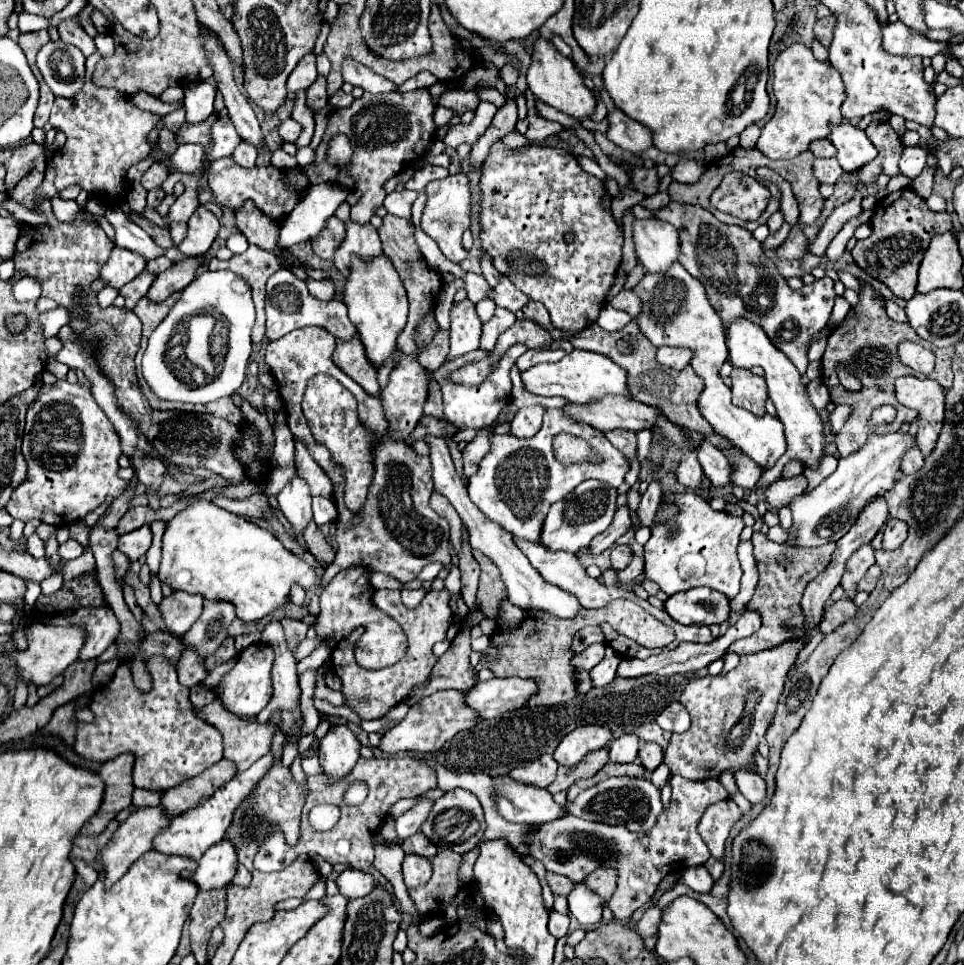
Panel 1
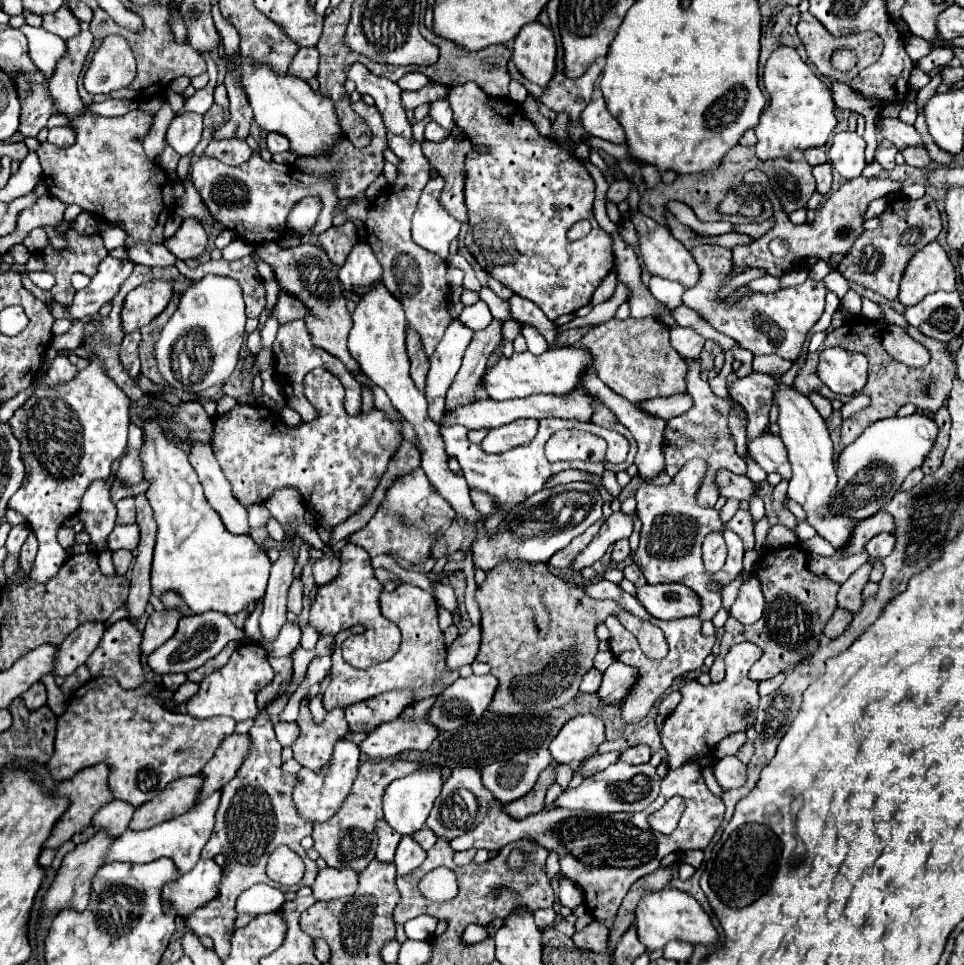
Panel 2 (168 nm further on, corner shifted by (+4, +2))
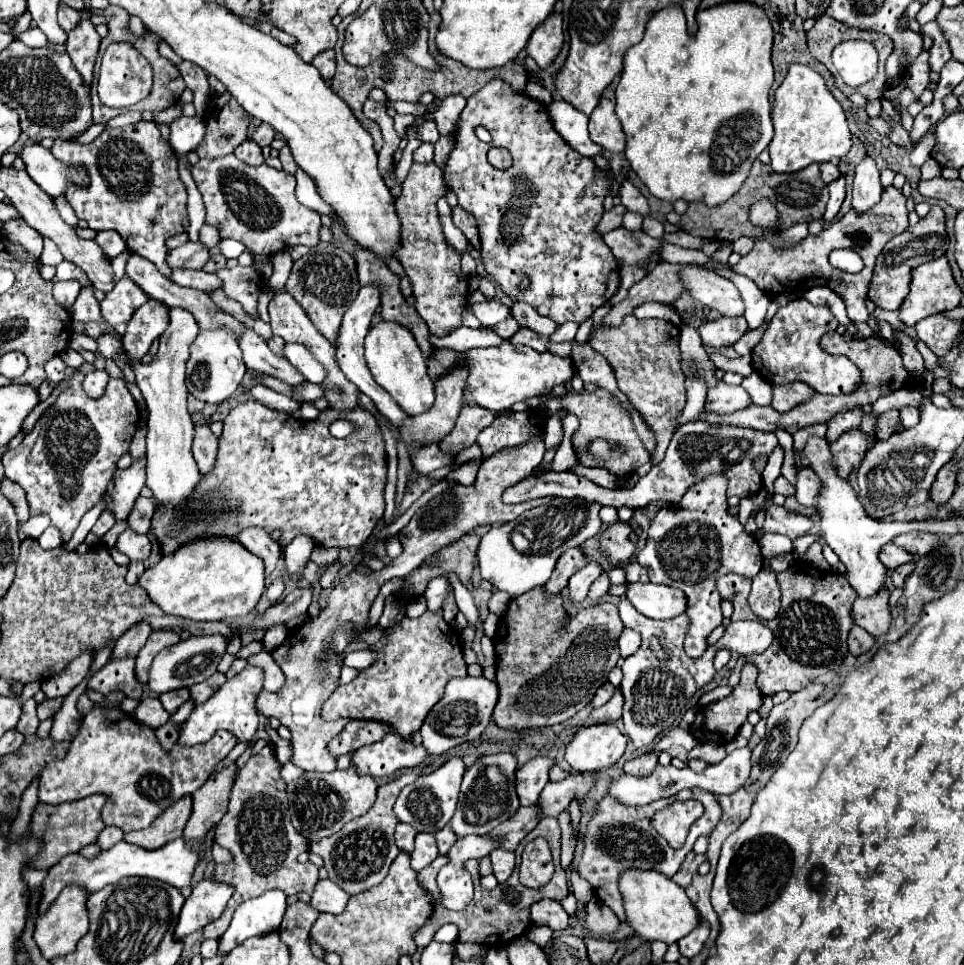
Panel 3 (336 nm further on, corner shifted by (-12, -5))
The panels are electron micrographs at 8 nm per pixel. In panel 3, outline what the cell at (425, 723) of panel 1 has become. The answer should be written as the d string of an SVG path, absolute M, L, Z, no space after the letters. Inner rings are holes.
M386 734L382 740L370 746L362 746L352 754L350 766L358 774L368 774L372 778L392 776L402 768L412 768L422 764L426 758L424 746L414 746L412 742L404 742L396 734Z

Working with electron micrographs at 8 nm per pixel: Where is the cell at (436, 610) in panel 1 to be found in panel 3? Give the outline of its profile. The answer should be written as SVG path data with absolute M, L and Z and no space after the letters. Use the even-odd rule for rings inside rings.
M442 610L424 612L418 618L404 618L394 626L388 644L378 650L374 666L360 670L360 674L328 698L322 708L324 720L374 720L388 724L400 738L410 740L420 730L424 714L436 704L450 678L468 676L462 660L462 646L458 632L444 622Z

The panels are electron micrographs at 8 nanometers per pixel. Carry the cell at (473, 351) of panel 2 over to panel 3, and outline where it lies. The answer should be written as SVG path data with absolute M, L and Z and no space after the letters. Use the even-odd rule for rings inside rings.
M464 406L454 430L440 442L440 450L448 454L458 454L464 448L476 444L478 434L492 424L496 414L490 410L480 410L480 406Z

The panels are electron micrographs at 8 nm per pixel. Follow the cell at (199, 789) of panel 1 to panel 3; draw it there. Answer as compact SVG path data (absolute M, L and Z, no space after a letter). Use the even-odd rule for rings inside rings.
M190 796L182 798L180 802L176 802L176 806L170 806L168 810L164 810L164 814L160 814L160 818L152 822L152 826L138 830L138 832L124 834L124 842L136 844L146 850L156 850L176 838L182 838L182 830L192 812L190 802L192 802Z

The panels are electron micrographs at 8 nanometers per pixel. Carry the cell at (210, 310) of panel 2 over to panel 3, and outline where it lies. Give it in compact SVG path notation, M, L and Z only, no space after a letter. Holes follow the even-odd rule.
M212 330L212 332L200 332L196 342L190 350L188 370L186 370L186 386L188 392L206 404L220 404L234 396L240 380L244 378L246 366L242 362L240 348L236 346L236 336L232 336L230 330Z

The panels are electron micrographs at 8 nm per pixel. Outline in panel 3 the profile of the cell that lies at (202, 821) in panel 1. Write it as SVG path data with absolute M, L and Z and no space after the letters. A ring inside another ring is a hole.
M180 838L180 840L174 840L174 842L158 848L158 850L144 850L144 848L134 846L134 844L118 842L118 844L112 846L112 850L102 850L94 860L86 860L80 854L68 854L56 866L52 866L48 870L48 876L44 878L44 884L40 888L42 890L42 898L38 902L38 914L44 914L46 908L56 900L56 896L60 894L60 890L64 886L68 886L68 884L82 886L82 890L88 892L88 896L94 894L96 890L104 888L106 884L116 884L118 880L128 878L128 876L162 880L162 882L168 882L174 888L188 886L190 880L192 880L192 872L194 872L196 864L198 864L198 858L200 858L202 848L204 848L204 840L186 844Z

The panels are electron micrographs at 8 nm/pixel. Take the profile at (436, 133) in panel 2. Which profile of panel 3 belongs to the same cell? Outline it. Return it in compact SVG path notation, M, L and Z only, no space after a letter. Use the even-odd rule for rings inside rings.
M422 122L422 124L418 124L416 126L416 138L420 140L420 142L436 142L438 138L440 138L440 134L438 134L438 130L436 130L436 124L434 122Z

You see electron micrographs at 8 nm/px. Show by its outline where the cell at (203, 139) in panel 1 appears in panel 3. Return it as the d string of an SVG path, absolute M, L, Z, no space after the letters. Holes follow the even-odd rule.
M258 126L258 130L252 134L252 138L256 140L256 144L262 146L262 148L270 146L272 140L274 140L274 136L276 136L276 130L272 126Z

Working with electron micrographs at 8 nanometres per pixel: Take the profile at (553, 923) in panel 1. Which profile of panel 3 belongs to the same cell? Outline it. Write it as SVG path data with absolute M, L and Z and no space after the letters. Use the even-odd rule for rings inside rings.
M540 900L530 906L530 918L534 926L550 926L552 930L564 930L568 926L568 914L558 900Z

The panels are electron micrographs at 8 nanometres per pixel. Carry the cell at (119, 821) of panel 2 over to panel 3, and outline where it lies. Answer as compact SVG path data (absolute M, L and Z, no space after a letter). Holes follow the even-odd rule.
M106 826L106 828L100 832L96 844L100 846L100 850L108 850L108 848L112 848L116 842L120 842L122 836L124 836L124 832L122 832L120 828L116 828L116 826Z

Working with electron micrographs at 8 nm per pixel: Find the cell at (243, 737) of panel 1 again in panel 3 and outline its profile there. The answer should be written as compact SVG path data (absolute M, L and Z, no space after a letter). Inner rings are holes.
M230 764L216 776L212 776L200 790L192 794L192 814L184 828L184 840L196 842L206 836L206 832L224 816L224 810L228 808L230 788L236 780L238 768L236 764Z

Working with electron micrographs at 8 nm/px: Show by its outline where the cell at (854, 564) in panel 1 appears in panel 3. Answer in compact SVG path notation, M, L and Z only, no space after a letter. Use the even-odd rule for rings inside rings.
M882 590L870 598L858 598L854 602L854 624L864 628L874 638L888 632L890 626L890 608L888 608L888 590Z

